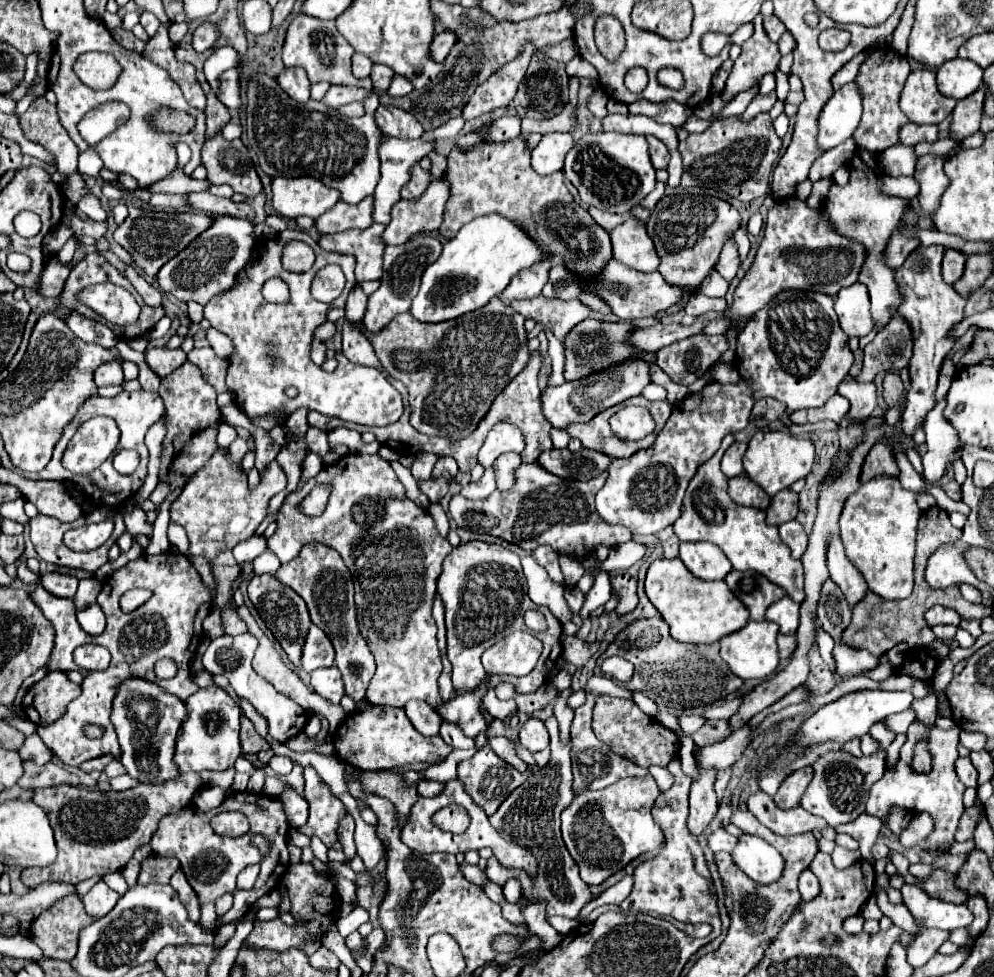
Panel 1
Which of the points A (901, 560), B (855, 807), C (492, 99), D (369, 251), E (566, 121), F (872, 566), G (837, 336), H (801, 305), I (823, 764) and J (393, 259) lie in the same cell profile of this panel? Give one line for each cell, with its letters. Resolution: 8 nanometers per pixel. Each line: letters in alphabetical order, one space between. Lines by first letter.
A F
B I
C
D
E
G H
J

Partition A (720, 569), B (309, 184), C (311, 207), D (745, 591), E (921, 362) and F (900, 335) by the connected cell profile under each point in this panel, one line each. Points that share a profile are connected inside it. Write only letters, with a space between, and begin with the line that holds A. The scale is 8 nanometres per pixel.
A
B C
D
E
F

